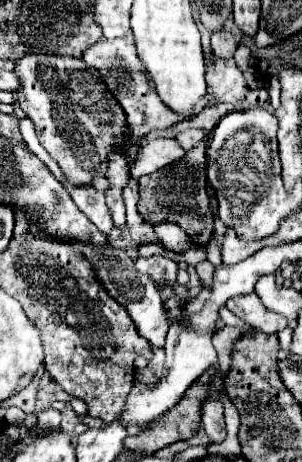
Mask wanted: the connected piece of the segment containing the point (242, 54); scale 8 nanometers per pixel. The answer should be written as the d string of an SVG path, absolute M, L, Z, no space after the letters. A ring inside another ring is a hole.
M238 47L234 53L234 61L238 65L238 69L248 71L250 69L250 49L248 47Z

